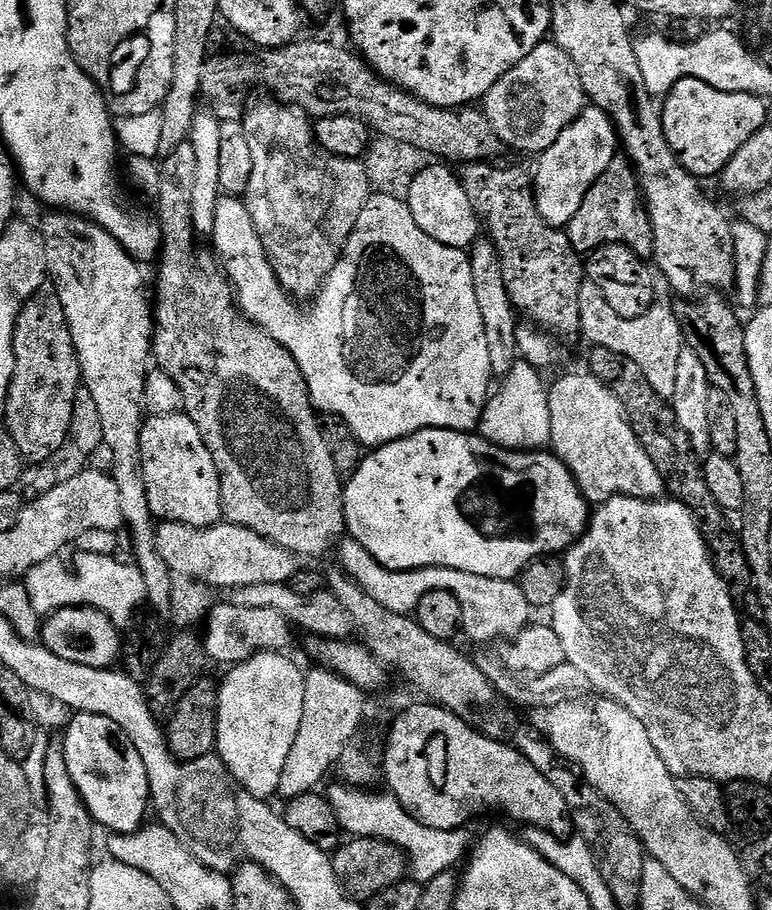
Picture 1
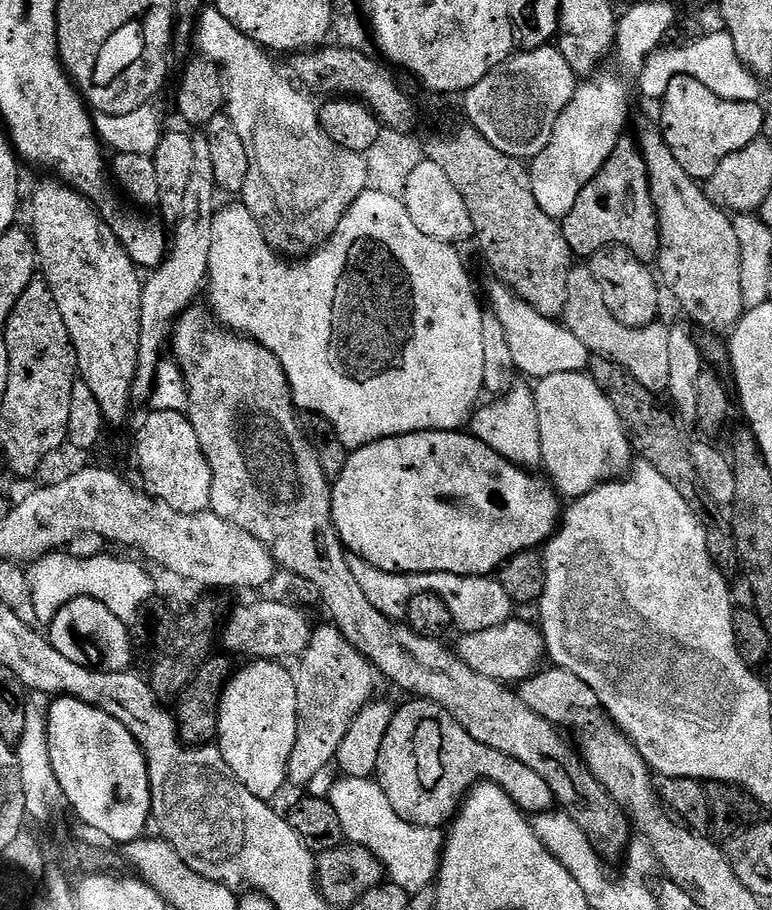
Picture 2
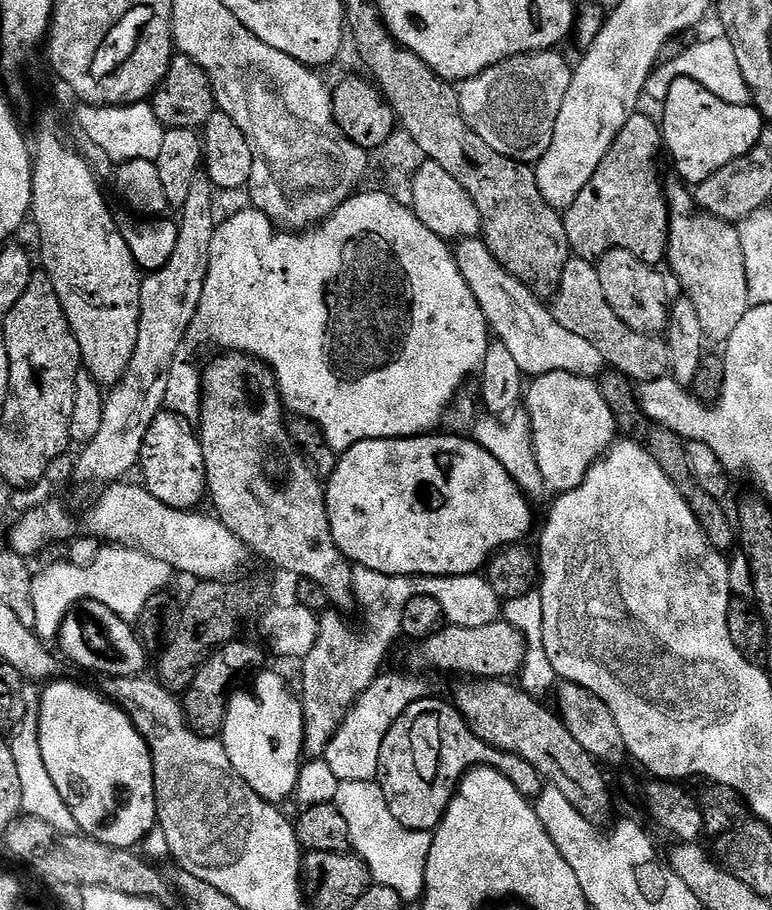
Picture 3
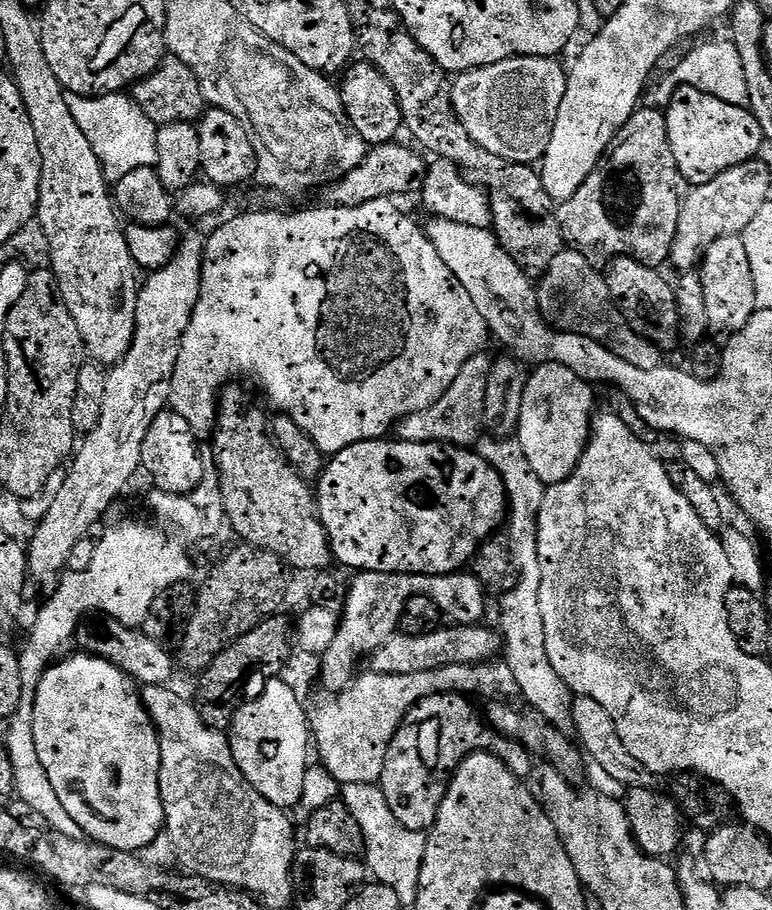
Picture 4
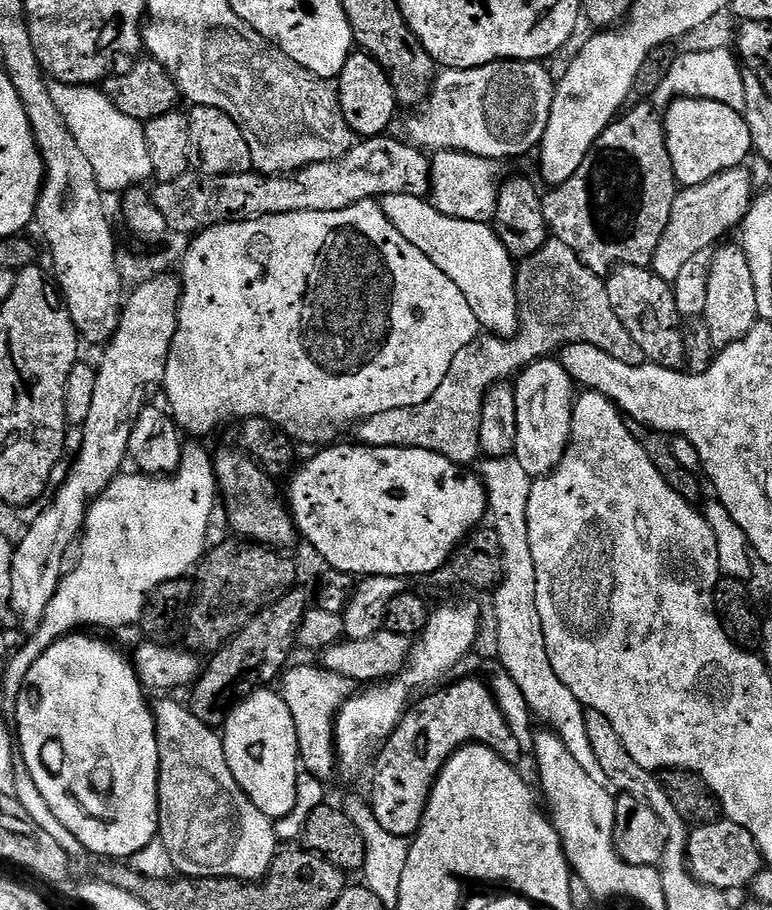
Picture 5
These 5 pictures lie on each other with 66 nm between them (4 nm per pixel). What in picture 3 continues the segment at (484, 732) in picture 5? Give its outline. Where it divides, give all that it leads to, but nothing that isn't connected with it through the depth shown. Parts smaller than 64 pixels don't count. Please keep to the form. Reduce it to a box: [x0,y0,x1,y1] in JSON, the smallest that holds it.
[378,698,542,833]

